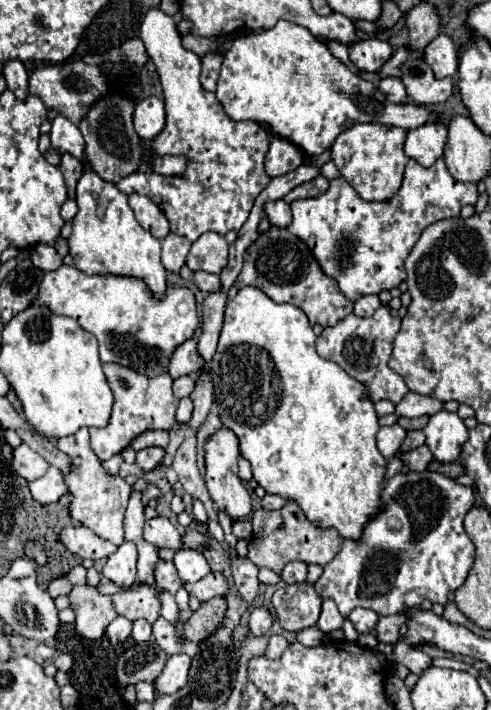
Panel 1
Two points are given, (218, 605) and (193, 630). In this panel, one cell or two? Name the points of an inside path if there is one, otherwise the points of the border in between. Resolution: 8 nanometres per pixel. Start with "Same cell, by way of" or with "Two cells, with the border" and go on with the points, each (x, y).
Same cell, by way of (205, 618)

